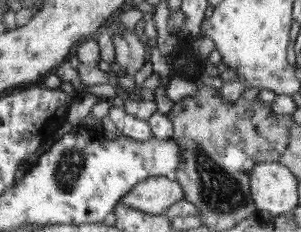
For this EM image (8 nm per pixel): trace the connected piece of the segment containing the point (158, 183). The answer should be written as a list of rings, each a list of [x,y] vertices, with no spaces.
[[[153,176],[133,187],[120,204],[155,215],[166,214],[175,203],[185,199],[185,188],[174,177]]]

